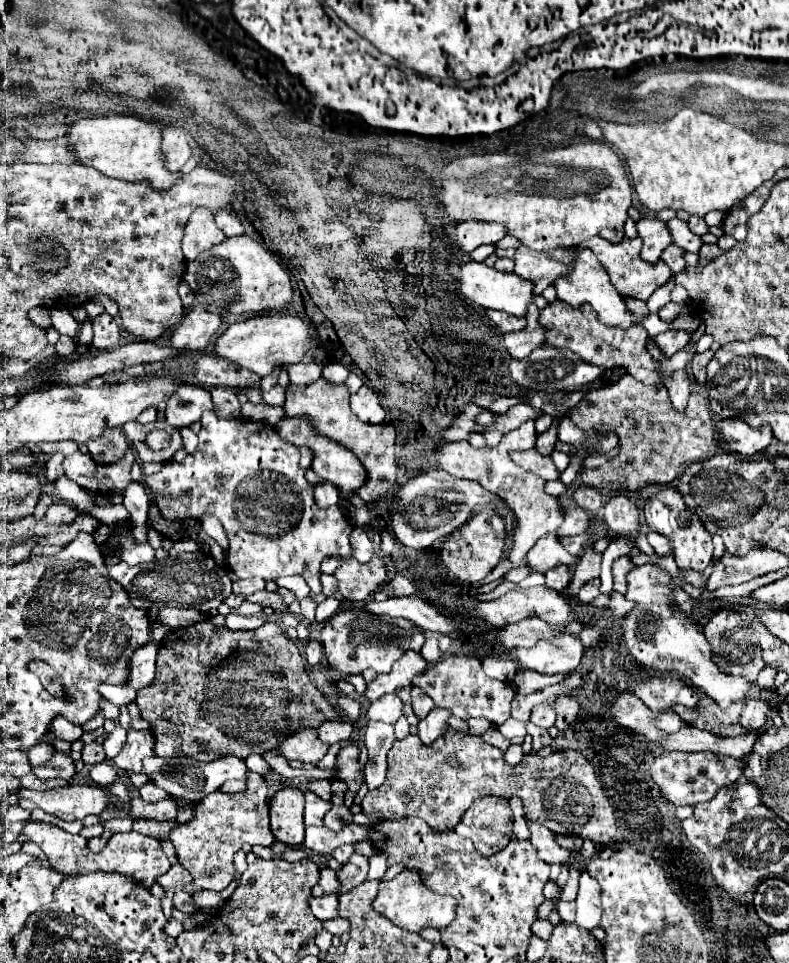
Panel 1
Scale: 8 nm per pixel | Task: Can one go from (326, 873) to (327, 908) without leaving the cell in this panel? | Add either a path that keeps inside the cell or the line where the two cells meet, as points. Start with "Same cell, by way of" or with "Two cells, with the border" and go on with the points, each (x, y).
Two cells, with the border (312, 895), (315, 895), (317, 897), (323, 896), (323, 894), (328, 893), (338, 894)

